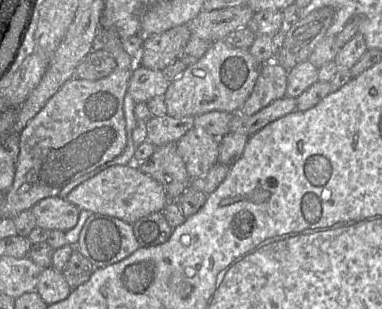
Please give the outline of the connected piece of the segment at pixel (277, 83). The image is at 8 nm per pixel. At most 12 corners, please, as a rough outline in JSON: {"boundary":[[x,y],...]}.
{"boundary":[[261,64],[238,113],[251,116],[286,96],[288,71]]}

